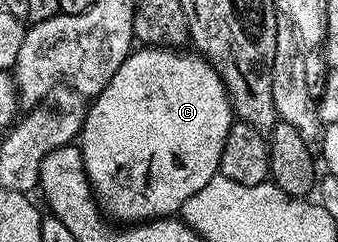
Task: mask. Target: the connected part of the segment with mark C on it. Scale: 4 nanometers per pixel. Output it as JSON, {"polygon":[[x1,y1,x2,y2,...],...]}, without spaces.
{"polygon":[[142,46,131,51,130,57,122,63,120,70,116,70,116,74,112,74,108,86,104,86,104,90,100,90,100,94,89,101,90,109,85,109,80,133,82,168,86,171,83,173,94,190,94,199,98,201,99,208,111,221,117,222,119,225,133,226,151,220,173,217,175,214,181,213,184,202,188,202,188,198,192,198,192,194,196,194,196,190,208,186,210,179,219,175,220,154,224,154,224,142,228,138,228,130,236,123,234,109,230,106,230,96,226,92,224,82,216,74,216,70,210,62,203,60,201,55,195,54,193,51,190,51,191,53,186,51,149,46]]}

